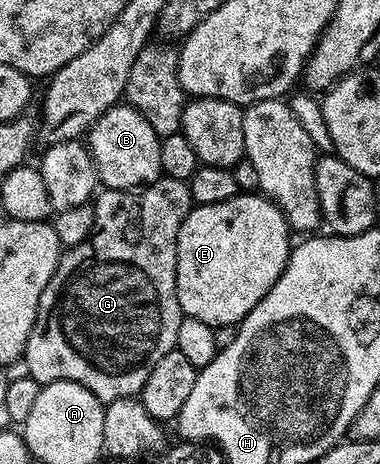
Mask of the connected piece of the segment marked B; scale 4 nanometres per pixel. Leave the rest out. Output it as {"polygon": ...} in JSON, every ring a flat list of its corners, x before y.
{"polygon":[[120,103,106,109,85,134,85,144,95,164,99,185,103,189,134,191,159,180,163,176,160,140,145,117,132,105]]}

